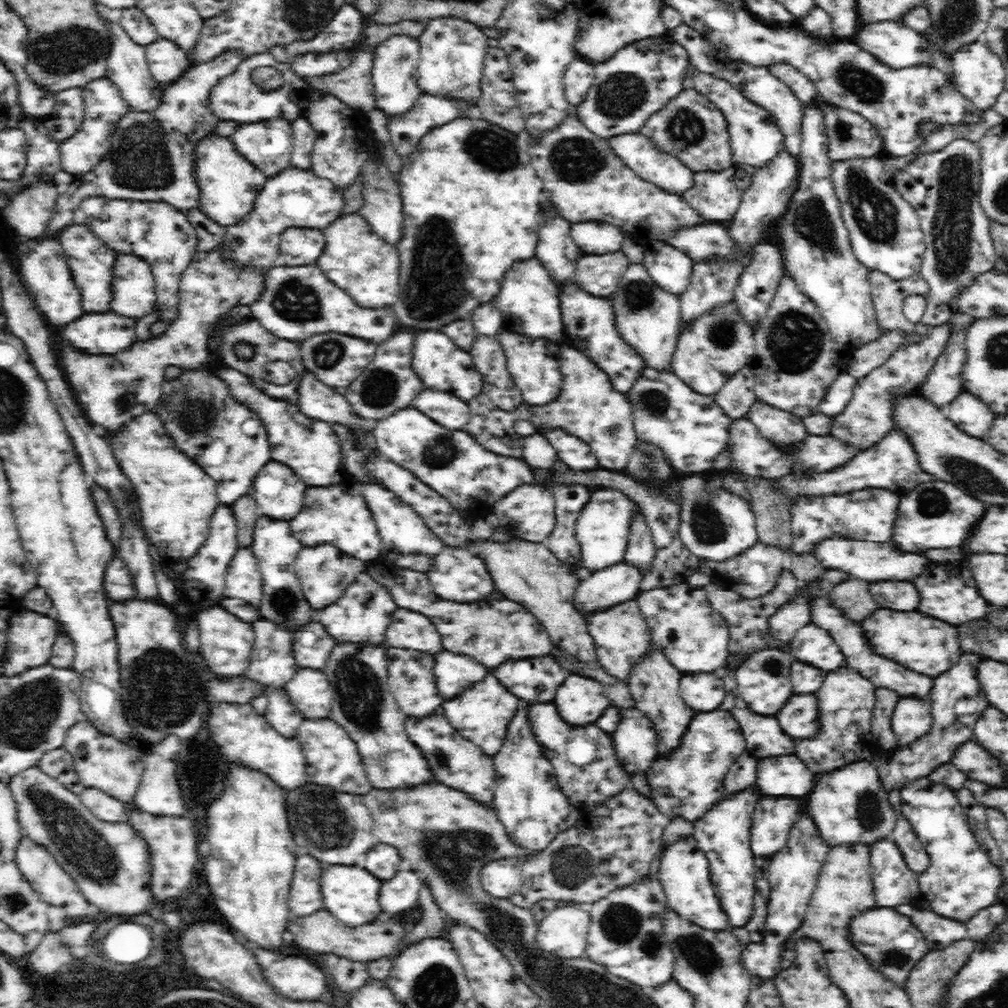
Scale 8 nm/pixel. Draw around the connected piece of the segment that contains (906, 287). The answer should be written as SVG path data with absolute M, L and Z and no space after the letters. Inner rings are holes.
M869 270L872 299L879 324L886 331L903 330L909 332L912 325L903 316L903 301L907 296L927 296L929 285L920 274L905 280L893 280L890 276Z

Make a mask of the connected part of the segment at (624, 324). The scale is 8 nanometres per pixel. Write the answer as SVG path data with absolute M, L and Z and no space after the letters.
M642 263L630 264L626 268L616 293L610 297L614 303L620 335L648 361L648 367L668 372L670 360L672 360L681 332L679 296L659 288Z

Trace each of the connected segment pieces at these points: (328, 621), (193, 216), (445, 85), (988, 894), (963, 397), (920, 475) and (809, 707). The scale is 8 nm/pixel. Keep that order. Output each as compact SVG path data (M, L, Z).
M362 572L356 582L352 582L336 603L328 607L328 610L318 611L314 616L316 622L322 623L328 632L338 642L352 642L352 644L364 644L364 646L380 646L386 648L386 632L392 622L390 610L398 610L390 589L385 584L374 580L370 574Z
M202 209L186 211L190 223L198 236L198 252L208 252L212 247L224 241L228 225L222 225L202 212Z
M436 17L425 19L425 27L422 34L418 36L419 44L419 67L418 87L420 92L429 92L438 95L458 97L462 100L474 100L478 102L481 96L480 81L483 75L488 51L492 47L492 39L484 34L484 29L477 24L462 19L461 17Z
M930 775L907 782L898 791L901 815L912 825L922 849L930 857L930 868L918 875L919 894L913 901L914 906L966 922L980 908L994 904L1004 876L970 832L957 791L932 782Z
M961 393L946 406L949 419L968 436L984 439L996 417L976 396Z
M894 427L886 433L886 436L882 437L882 440L863 451L860 450L860 454L854 460L850 460L848 464L844 464L842 468L812 473L810 478L805 476L804 478L794 478L786 474L776 480L776 485L782 488L782 491L786 491L786 495L790 498L798 495L850 492L850 490L862 490L862 488L888 488L892 492L902 494L922 482L932 481L932 478L932 475L922 469L913 440L910 439L908 433L900 427Z
M798 694L788 700L786 708L782 708L776 718L780 720L782 730L786 730L786 734L800 740L814 740L822 732L820 716L817 696Z

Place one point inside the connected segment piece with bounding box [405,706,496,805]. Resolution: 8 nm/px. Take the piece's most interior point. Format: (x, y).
(456, 762)

